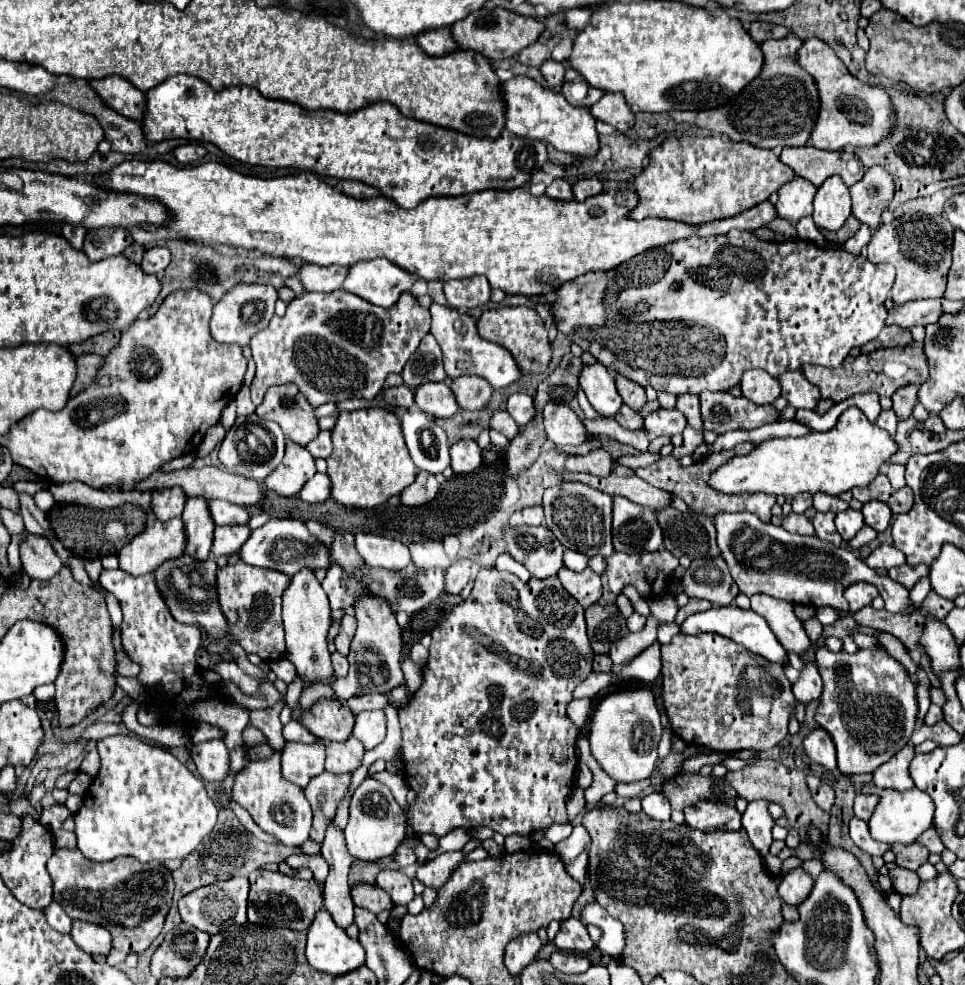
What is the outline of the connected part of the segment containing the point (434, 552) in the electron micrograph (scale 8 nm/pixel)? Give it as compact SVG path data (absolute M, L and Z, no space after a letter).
M425 541L425 543L417 543L417 545L409 545L411 551L411 559L417 567L441 567L447 569L451 565L451 559L447 557L443 543L441 541Z

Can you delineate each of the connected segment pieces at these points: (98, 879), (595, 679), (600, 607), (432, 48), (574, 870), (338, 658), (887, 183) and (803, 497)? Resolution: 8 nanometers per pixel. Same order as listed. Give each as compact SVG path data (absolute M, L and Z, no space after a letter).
M63 848L57 849L49 859L47 871L53 879L53 901L57 901L73 921L91 921L111 933L113 953L107 955L109 965L123 963L129 953L143 953L161 933L175 887L163 863L141 863L133 857L93 863L77 848Z
M591 673L577 689L575 689L575 697L595 697L601 691L605 691L611 685L611 675L609 673Z
M597 601L591 607L587 607L585 621L589 645L597 655L607 655L611 643L629 633L625 617L619 613L617 605L609 605L605 601Z
M431 29L427 33L421 33L417 37L417 43L429 55L445 55L457 51L457 45L453 45L453 37L449 37L449 29Z
M575 825L569 839L555 845L555 853L561 857L565 869L569 875L573 875L579 883L585 881L585 873L589 867L589 845L591 837L583 825Z
M333 653L331 655L331 661L333 661L333 671L337 677L345 677L347 673L347 657L339 655L339 653Z
M871 167L863 179L849 187L853 199L853 215L875 231L881 225L881 211L893 201L895 181L887 169Z
M799 493L799 495L795 495L793 497L793 511L795 513L803 513L805 509L809 509L809 507L813 507L813 495L811 493Z

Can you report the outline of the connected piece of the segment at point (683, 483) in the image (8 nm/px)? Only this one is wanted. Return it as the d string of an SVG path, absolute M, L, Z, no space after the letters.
M745 441L745 443L739 443L737 447L733 449L727 449L727 451L719 451L719 453L711 453L709 457L693 463L691 467L681 467L679 459L669 455L669 457L661 457L657 463L649 465L649 467L643 467L643 469L637 469L635 475L641 477L643 481L651 483L653 487L659 487L659 489L665 489L667 493L673 493L675 497L681 497L693 511L701 511L705 515L715 515L717 511L749 511L753 515L757 515L761 521L769 521L771 519L771 507L775 505L775 497L769 497L767 493L733 493L733 495L727 495L727 493L717 493L711 485L707 485L713 469L719 469L721 465L725 465L727 461L731 461L731 457L735 455L745 455L749 451L753 451L757 447L757 443L751 443L751 441Z

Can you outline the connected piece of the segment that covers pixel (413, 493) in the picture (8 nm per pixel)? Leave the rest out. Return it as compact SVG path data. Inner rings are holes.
M421 471L417 475L417 479L401 493L401 505L407 507L421 507L425 503L429 503L439 491L439 483L435 479L435 475L429 475L425 471Z

